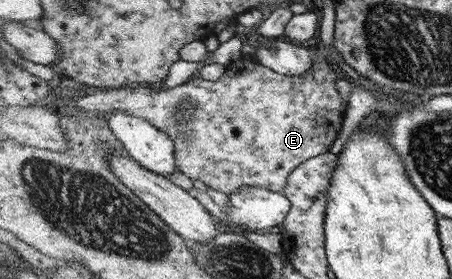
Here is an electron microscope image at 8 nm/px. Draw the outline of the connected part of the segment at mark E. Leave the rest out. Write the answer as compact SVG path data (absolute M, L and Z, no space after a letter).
M315 42L305 44L313 53L314 67L301 76L283 75L263 66L257 60L239 59L226 67L225 74L219 80L203 80L198 76L183 86L164 91L147 86L112 88L110 91L99 91L78 98L75 104L82 110L82 114L123 111L151 120L176 140L180 170L191 179L200 179L213 190L229 195L241 187L250 186L281 192L297 166L329 152L343 126L345 106L341 104L335 86L338 76L333 74L325 56L317 52L314 44Z

